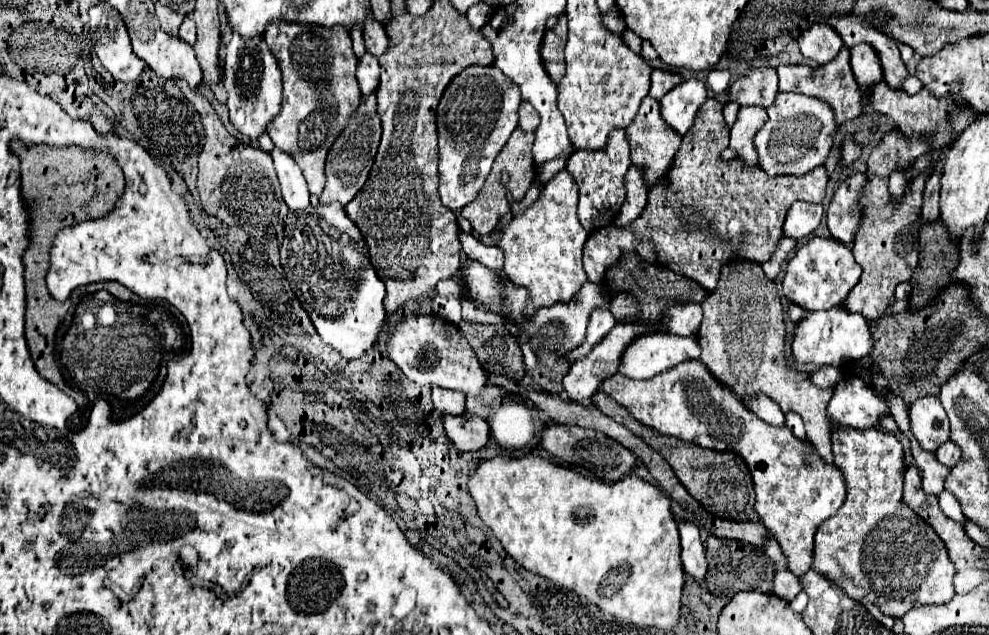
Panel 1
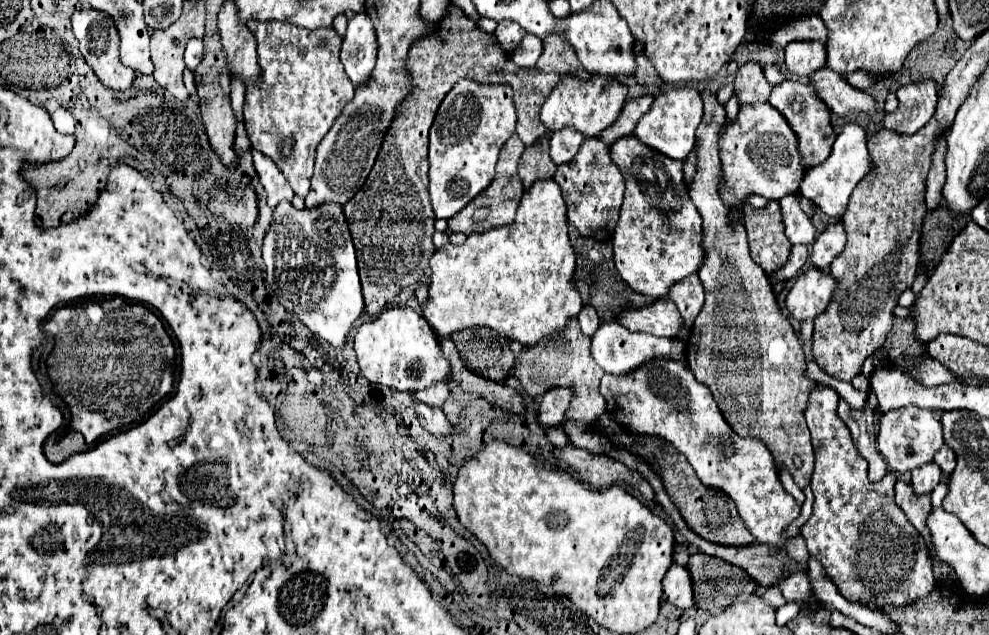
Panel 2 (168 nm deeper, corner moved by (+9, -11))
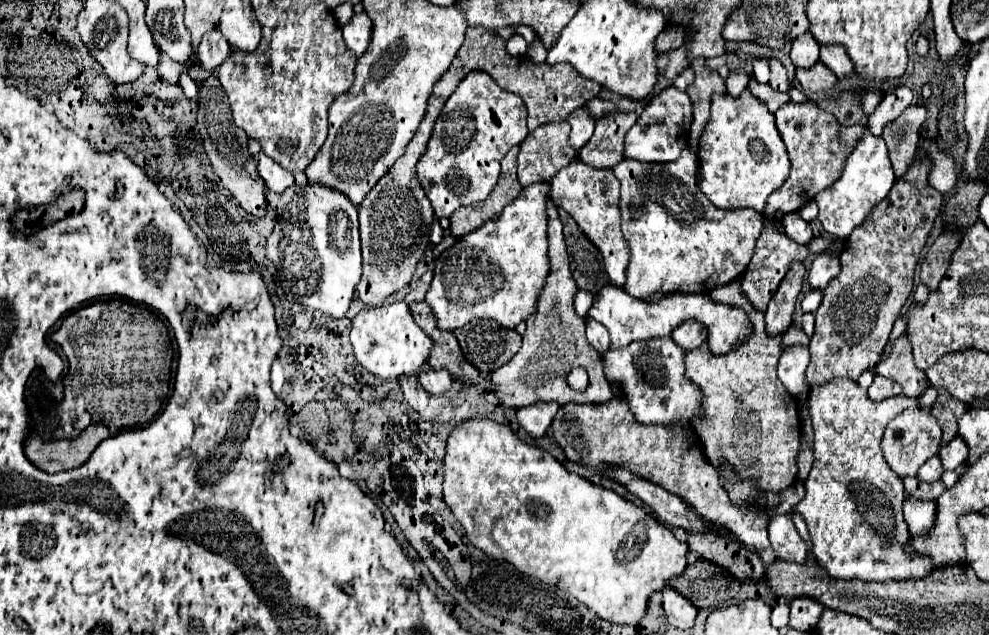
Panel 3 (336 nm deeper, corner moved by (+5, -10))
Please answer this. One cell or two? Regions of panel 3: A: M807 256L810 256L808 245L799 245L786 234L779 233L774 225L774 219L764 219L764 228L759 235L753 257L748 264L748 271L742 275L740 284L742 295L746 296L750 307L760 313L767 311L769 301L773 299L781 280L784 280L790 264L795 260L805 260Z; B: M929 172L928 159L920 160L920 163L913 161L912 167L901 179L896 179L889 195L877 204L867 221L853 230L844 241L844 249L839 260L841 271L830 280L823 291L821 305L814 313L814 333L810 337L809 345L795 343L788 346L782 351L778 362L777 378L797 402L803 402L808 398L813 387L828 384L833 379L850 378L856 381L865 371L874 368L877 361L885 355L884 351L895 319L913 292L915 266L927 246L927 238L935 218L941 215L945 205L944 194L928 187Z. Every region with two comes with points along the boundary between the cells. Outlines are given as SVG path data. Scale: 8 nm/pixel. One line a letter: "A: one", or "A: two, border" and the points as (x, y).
A: one
B: two, border (808, 346), (809, 363), (803, 375), (809, 389)

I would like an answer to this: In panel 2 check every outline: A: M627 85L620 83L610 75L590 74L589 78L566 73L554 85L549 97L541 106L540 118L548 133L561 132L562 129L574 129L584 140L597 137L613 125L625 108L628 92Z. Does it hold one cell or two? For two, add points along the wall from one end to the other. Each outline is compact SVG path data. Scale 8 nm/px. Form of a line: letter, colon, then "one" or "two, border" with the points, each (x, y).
A: one

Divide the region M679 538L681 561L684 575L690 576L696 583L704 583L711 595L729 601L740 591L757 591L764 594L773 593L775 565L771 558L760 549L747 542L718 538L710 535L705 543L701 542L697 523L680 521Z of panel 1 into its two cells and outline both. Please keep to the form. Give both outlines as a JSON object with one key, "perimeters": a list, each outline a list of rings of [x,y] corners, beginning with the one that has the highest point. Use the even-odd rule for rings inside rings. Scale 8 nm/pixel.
{"perimeters":[[[[680,521],[679,538],[681,545],[681,561],[684,575],[690,576],[696,583],[703,583],[707,574],[705,545],[701,542],[697,523]]],[[[710,535],[705,543],[707,561],[706,583],[711,595],[729,601],[740,591],[757,591],[764,594],[773,593],[775,565],[771,558],[760,549],[747,542],[718,538]]]]}

